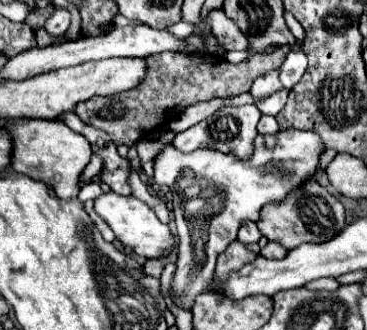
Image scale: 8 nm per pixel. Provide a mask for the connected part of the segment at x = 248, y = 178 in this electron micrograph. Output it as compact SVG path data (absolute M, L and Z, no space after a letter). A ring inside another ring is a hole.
M303 129L279 131L275 147L267 147L259 135L253 147L255 151L247 159L209 149L181 153L175 151L173 145L167 145L155 157L155 181L169 191L177 191L177 197L173 197L173 215L179 235L179 259L171 295L179 307L191 307L195 297L205 291L213 277L217 255L237 239L239 227L249 219L259 221L259 213L265 205L283 201L293 189L301 187L301 183L313 179L319 171L321 155L325 153L321 137ZM191 189L193 197L189 199Z

